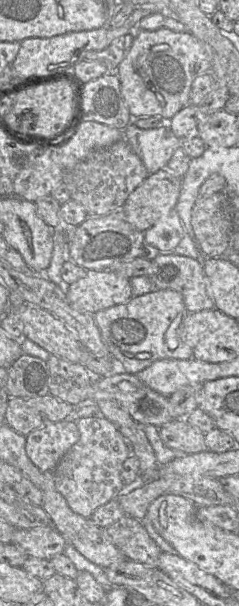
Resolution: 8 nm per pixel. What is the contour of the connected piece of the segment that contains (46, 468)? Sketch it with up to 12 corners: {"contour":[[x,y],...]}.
{"contour":[[77,422],[46,424],[26,436],[26,453],[53,472],[78,442]]}

